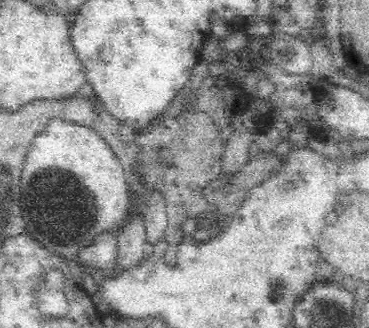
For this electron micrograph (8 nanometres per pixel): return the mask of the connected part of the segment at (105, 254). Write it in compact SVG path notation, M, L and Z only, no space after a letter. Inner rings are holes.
M110 232L100 234L95 238L92 246L87 246L81 250L81 260L83 267L90 270L98 268L112 269L115 267L115 254L117 249L117 237Z

